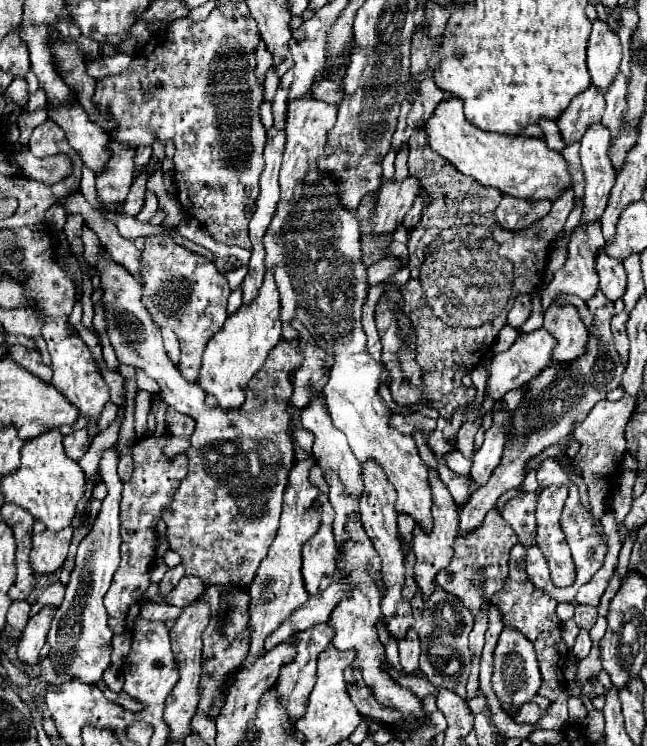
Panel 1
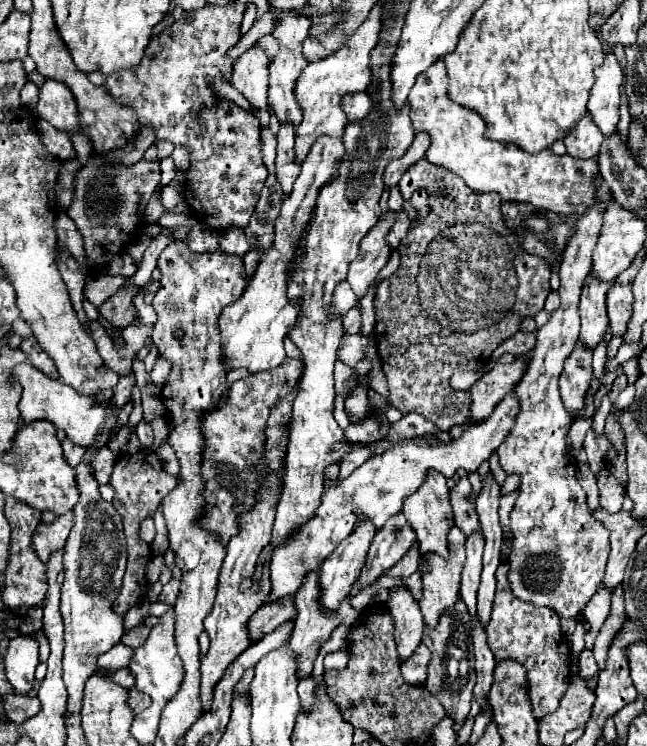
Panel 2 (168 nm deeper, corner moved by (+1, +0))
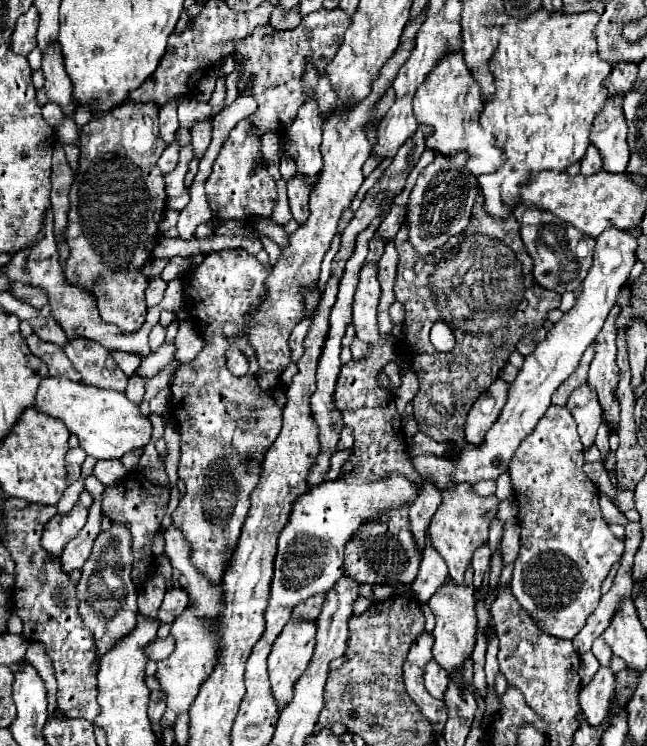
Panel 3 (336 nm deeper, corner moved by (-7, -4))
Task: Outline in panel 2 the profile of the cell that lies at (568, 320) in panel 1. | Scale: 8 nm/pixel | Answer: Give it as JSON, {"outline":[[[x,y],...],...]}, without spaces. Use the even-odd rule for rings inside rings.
{"outline":[[[576,342],[560,374],[560,394],[566,410],[572,414],[584,406],[584,394],[592,378],[592,350]]]}

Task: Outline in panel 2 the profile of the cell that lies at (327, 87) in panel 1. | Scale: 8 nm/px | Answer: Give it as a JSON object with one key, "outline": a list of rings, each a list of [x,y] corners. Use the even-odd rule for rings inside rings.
{"outline":[[[364,92],[342,96],[342,110],[346,112],[348,120],[366,118],[368,112],[370,112],[370,106],[372,106],[372,102],[370,102],[370,98]]]}

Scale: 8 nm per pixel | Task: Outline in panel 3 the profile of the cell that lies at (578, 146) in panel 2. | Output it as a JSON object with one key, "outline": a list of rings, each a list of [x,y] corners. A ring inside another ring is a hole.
{"outline":[[[590,146],[588,152],[586,152],[586,156],[582,158],[580,164],[582,164],[582,174],[584,174],[584,176],[590,176],[590,174],[600,172],[600,170],[602,170],[602,158],[600,158],[600,152],[598,152],[594,146]]]}

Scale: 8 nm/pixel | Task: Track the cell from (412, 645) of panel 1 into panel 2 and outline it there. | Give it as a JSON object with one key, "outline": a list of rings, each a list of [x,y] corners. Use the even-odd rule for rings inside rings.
{"outline":[[[422,644],[422,646],[418,646],[418,650],[414,650],[414,654],[410,658],[406,658],[406,662],[400,664],[404,680],[408,684],[414,684],[414,686],[424,684],[428,662],[430,662],[430,650]]]}

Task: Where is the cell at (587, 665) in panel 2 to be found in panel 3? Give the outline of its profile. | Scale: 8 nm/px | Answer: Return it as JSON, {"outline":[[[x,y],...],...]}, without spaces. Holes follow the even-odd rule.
{"outline":[[[600,668],[594,680],[582,688],[578,700],[580,708],[590,726],[600,726],[610,712],[610,696],[614,694],[614,672],[610,668]]]}

